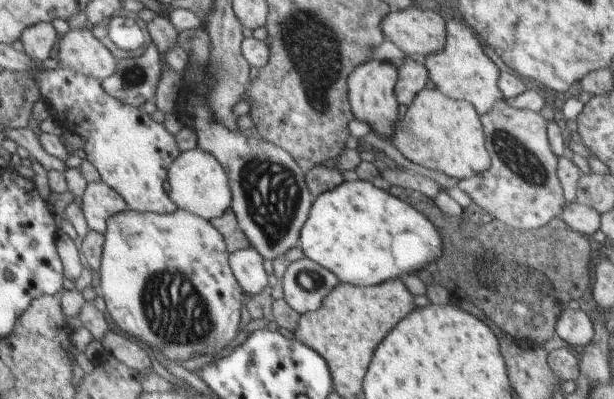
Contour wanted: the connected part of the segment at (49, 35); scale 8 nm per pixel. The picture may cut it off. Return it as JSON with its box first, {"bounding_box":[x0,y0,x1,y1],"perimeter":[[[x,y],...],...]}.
{"bounding_box":[21,22,57,62],"perimeter":[[[39,22],[29,26],[23,34],[21,34],[21,43],[24,52],[36,62],[44,62],[53,49],[57,41],[57,31],[53,28],[51,22]]]}

